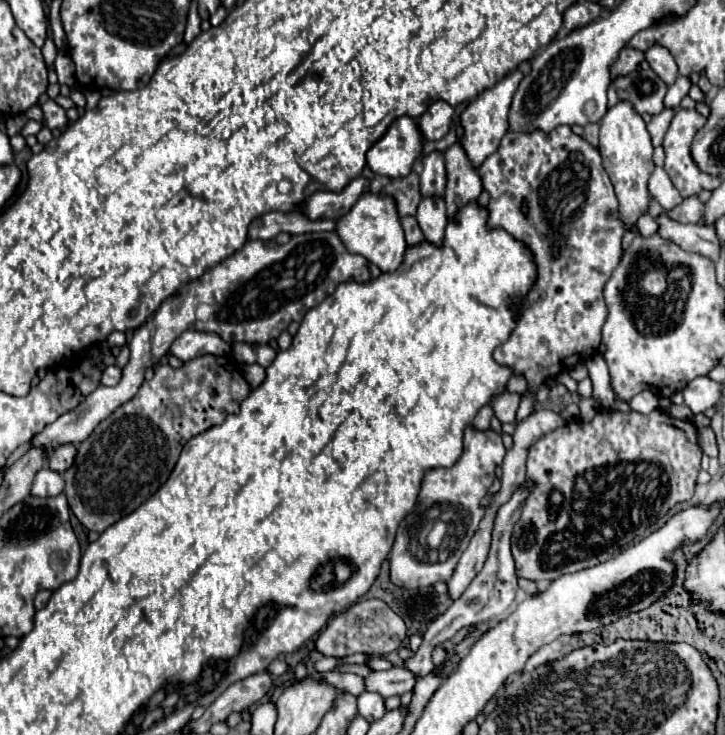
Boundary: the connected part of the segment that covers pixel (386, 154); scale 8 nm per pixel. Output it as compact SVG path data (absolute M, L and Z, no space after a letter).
M403 116L391 124L387 134L373 144L367 152L367 164L375 174L401 178L413 168L413 162L421 156L423 138L417 120Z

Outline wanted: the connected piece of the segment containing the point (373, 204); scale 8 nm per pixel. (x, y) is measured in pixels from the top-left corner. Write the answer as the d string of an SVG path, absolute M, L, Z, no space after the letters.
M373 192L361 194L357 204L347 214L337 218L335 232L341 238L347 252L365 256L369 262L379 266L381 272L397 270L397 266L401 264L401 258L405 254L407 242L405 242L403 228L401 228L401 222L399 222L397 204L387 194L373 194Z

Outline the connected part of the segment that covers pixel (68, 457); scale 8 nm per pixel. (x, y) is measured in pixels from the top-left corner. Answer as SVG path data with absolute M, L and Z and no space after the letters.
M65 444L65 446L59 446L57 450L53 450L49 454L49 468L55 470L55 472L65 472L71 464L73 464L73 458L75 458L75 452L77 448L73 444Z

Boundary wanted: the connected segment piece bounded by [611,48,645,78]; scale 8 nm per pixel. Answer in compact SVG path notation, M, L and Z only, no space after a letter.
M625 48L621 52L621 58L617 58L617 62L613 64L611 78L615 78L617 74L629 74L629 72L633 72L643 60L645 60L645 52L635 50L635 48Z

